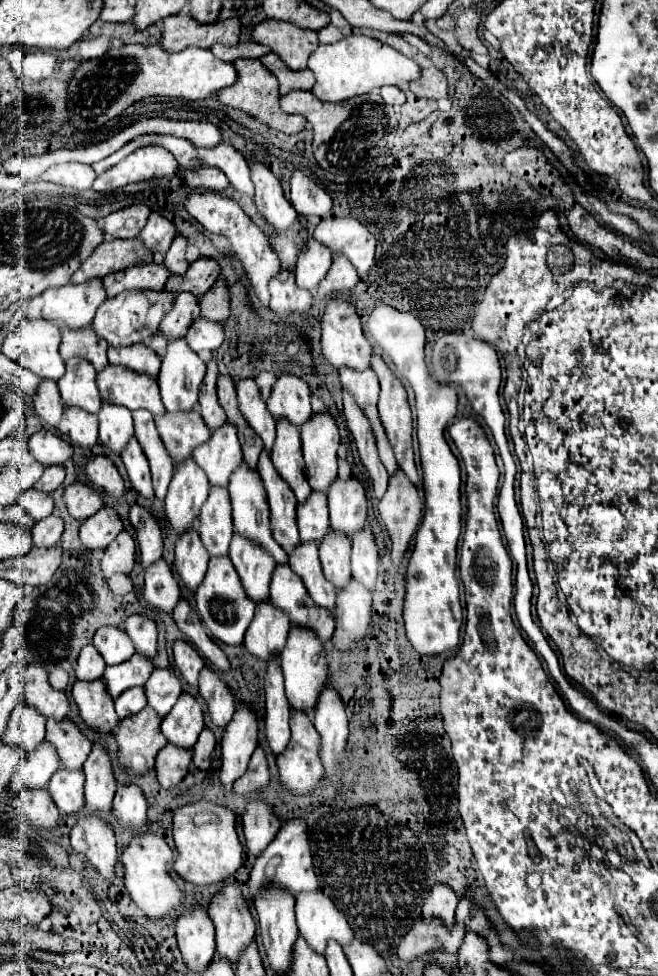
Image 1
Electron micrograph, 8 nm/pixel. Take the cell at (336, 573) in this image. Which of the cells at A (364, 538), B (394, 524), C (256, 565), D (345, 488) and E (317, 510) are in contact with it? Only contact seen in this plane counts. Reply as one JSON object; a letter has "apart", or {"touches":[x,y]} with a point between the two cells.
{"A":{"touches":[350,556]},"B":"apart","C":"apart","D":{"touches":[340,532]},"E":{"touches":[324,535]}}

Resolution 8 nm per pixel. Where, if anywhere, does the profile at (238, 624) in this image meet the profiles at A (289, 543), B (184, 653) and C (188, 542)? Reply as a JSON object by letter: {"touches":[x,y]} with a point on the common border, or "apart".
{"A":"apart","B":"apart","C":{"touches":[204,575]}}

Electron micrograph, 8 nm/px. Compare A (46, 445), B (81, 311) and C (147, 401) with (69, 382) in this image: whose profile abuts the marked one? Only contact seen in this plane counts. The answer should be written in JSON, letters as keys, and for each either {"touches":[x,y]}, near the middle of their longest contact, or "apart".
{"A":"apart","B":"apart","C":{"touches":[97,386]}}

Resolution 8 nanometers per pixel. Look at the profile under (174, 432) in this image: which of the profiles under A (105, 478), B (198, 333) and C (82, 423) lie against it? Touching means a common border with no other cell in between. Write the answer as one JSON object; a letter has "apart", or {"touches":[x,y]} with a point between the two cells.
{"A":"apart","B":"apart","C":"apart"}

